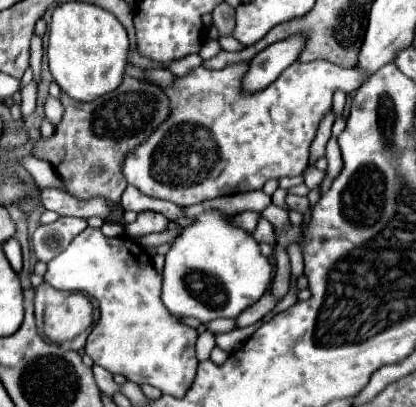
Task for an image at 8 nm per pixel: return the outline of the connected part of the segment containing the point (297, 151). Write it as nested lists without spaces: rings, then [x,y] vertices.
[[[295,61],[265,89],[245,93],[240,80],[248,69],[249,62],[232,64],[217,70],[195,67],[187,75],[175,77],[171,85],[161,87],[169,97],[171,113],[167,121],[163,121],[163,125],[159,125],[159,129],[155,129],[155,133],[151,133],[151,137],[143,141],[143,145],[137,145],[131,153],[127,153],[121,167],[127,183],[135,185],[149,197],[187,207],[205,199],[261,189],[265,181],[273,177],[281,179],[301,175],[309,165],[309,145],[315,139],[317,125],[331,109],[333,93],[337,89],[355,91],[367,81],[367,73],[363,73],[363,69],[359,67],[343,69],[329,61]]]

